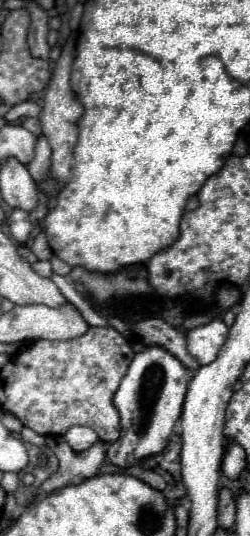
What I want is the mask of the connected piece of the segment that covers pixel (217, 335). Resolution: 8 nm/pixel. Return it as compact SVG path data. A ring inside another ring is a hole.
M213 320L205 326L193 328L187 332L187 348L189 354L201 364L209 364L217 358L217 352L221 350L221 346L227 340L227 332L229 328L221 322L221 320Z

